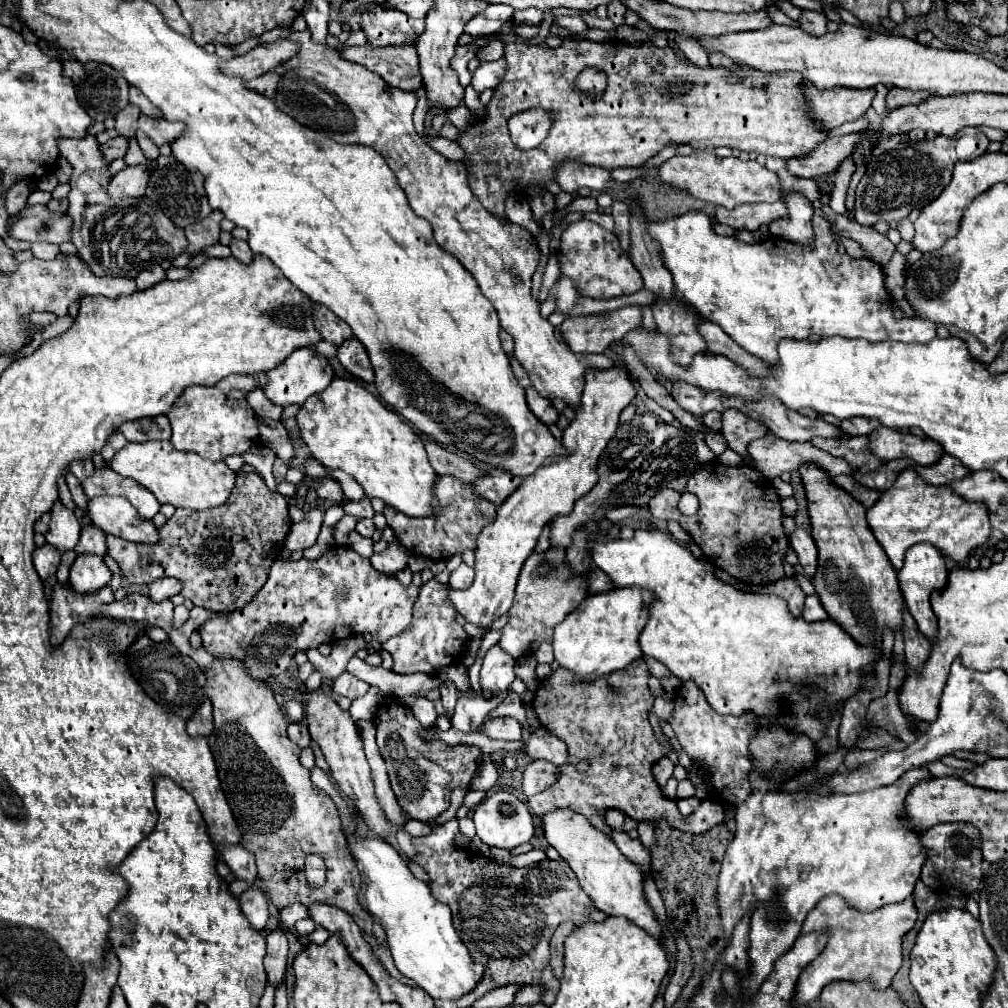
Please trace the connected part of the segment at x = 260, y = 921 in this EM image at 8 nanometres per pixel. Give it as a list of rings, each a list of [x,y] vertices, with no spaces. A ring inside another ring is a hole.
[[[252,885],[250,889],[246,889],[242,895],[240,895],[240,907],[244,911],[244,915],[248,917],[248,921],[252,923],[254,929],[264,929],[266,927],[266,921],[268,921],[268,897],[266,893]]]

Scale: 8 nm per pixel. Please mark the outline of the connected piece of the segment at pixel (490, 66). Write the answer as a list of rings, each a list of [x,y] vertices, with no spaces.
[[[504,57],[498,61],[490,61],[490,63],[482,63],[476,73],[472,75],[472,87],[476,89],[476,93],[482,93],[484,89],[494,89],[502,77],[506,73],[506,61]]]

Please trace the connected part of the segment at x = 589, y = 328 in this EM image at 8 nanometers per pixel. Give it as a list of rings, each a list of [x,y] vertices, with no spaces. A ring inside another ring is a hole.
[[[630,305],[618,311],[588,317],[570,317],[562,323],[564,341],[574,353],[604,353],[612,341],[620,341],[632,327],[642,325],[642,307]]]

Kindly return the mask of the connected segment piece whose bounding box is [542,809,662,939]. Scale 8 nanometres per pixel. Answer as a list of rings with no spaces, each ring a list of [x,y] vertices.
[[[556,809],[550,813],[544,813],[542,817],[542,829],[546,841],[560,853],[560,857],[570,865],[570,869],[576,873],[582,889],[590,895],[592,903],[604,911],[606,915],[622,915],[636,923],[638,927],[646,929],[656,939],[662,939],[660,925],[654,919],[652,909],[646,903],[642,881],[644,875],[640,869],[628,861],[610,835],[600,833],[584,815],[568,809]]]

